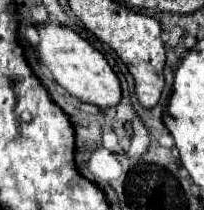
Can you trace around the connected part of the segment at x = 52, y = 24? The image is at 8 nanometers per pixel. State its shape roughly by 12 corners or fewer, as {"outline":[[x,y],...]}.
{"outline":[[37,23],[39,59],[73,97],[107,109],[121,85],[69,27]]}

